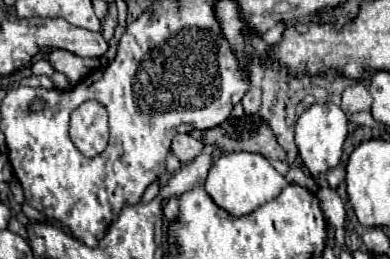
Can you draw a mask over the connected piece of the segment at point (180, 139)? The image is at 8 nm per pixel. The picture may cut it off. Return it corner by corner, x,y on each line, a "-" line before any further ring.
176,135
174,137
174,141
172,141
172,153
180,159
180,163
184,165
184,163
188,163
188,161
192,161
200,151
202,151
202,141
198,141
198,139
194,139
194,137
190,137
190,135

